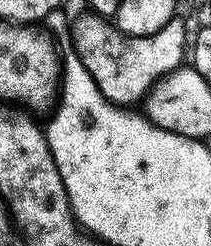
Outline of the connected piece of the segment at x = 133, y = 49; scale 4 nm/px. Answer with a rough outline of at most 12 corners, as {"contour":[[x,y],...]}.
{"contour":[[100,16],[72,24],[72,44],[100,93],[147,97],[186,60],[176,18],[128,36]]}

